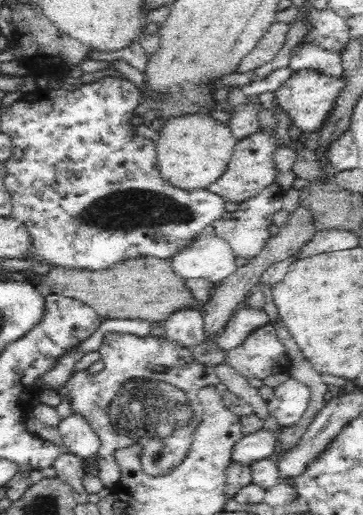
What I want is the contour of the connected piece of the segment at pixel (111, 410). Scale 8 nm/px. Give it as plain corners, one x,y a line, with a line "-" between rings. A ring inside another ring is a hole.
110,333
98,348
104,368
100,372
89,373
78,370
70,375
66,384
59,386
55,391
62,399
71,400
72,413
81,414
92,431
99,436
100,448
98,450
99,478
104,487
113,489
120,480
120,467
114,454
120,448
126,448
134,442
143,442
144,450
140,453
144,473
148,476
162,476
176,468
184,458
192,436
202,423
205,409
200,405
199,391
207,386
214,386
219,382
215,367
206,366
194,359
192,349
182,346
178,342
170,342
164,335
143,337
132,334

